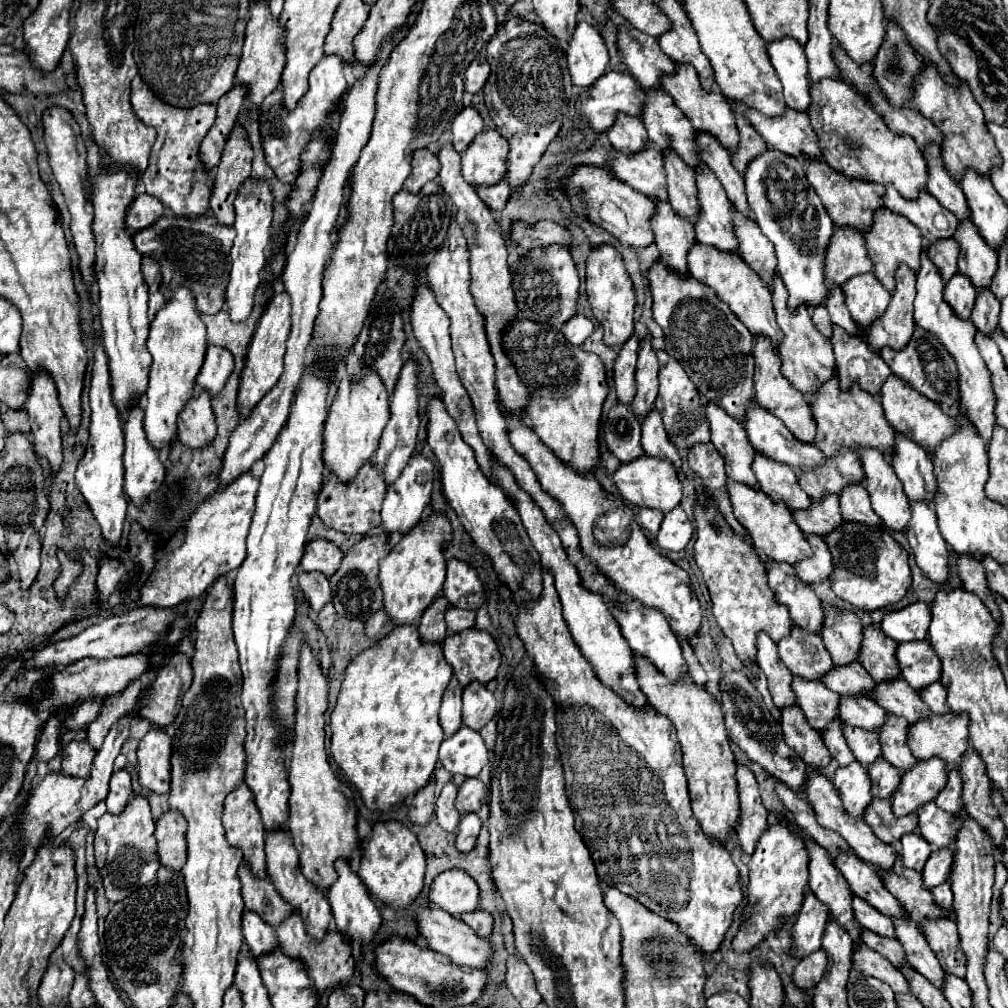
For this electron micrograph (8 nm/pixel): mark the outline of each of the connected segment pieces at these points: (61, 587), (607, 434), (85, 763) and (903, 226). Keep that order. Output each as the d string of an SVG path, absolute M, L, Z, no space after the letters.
M62 551L58 553L58 557L60 557L60 563L62 563L62 573L60 573L60 577L56 579L56 593L58 593L58 597L60 599L64 599L64 595L66 595L66 591L68 591L68 587L72 585L72 581L80 575L80 571L82 571L82 565L80 563L76 563L76 561L72 561L70 557L66 557Z
M616 405L608 419L604 421L604 441L608 449L622 461L630 463L644 455L640 445L640 419L636 419L634 411L626 405Z
M72 741L62 751L62 771L74 777L88 777L96 751L86 741Z
M880 209L876 211L876 217L874 217L874 225L872 229L864 235L866 239L866 245L868 245L868 253L870 253L870 259L874 261L874 275L876 279L892 293L894 287L896 287L896 281L894 281L894 273L896 269L904 263L908 265L912 271L918 273L920 269L920 253L922 253L922 235L920 231L908 221L904 219L902 215L894 215L890 209Z

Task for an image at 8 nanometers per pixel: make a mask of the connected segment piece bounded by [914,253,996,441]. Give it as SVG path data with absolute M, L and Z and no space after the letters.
M922 253L922 269L918 273L916 289L918 289L918 295L914 301L914 321L918 327L938 335L942 345L954 357L954 361L960 369L960 409L962 409L962 415L976 427L978 435L984 441L990 441L994 425L996 425L996 415L994 415L996 397L992 391L990 371L988 371L988 367L986 367L984 359L980 357L976 343L974 343L976 327L970 321L958 319L958 315L952 311L952 307L948 307L948 303L944 301L944 281L942 281L936 265L928 259L926 253Z

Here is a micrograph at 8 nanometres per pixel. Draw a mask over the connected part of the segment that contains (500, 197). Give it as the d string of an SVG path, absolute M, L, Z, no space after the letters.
M502 179L496 185L480 185L476 187L476 193L480 195L480 199L492 209L492 211L500 211L506 207L506 201L510 199L510 187L508 183Z

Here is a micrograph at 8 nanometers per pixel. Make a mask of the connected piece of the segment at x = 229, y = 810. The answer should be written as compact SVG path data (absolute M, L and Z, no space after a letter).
M244 783L228 793L224 801L222 823L228 843L244 851L244 859L250 863L252 873L258 877L266 877L266 831L264 823L260 823L260 811L256 811L256 803L252 803L252 791L248 791Z

